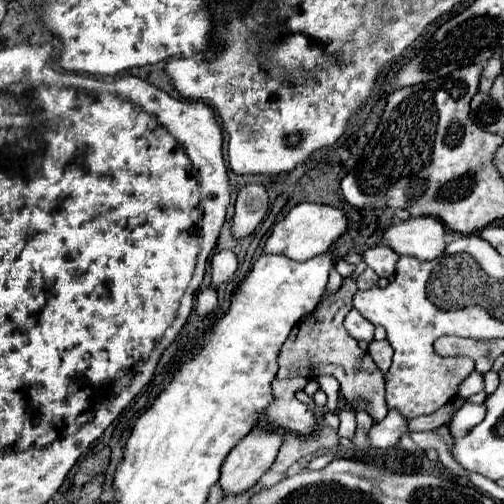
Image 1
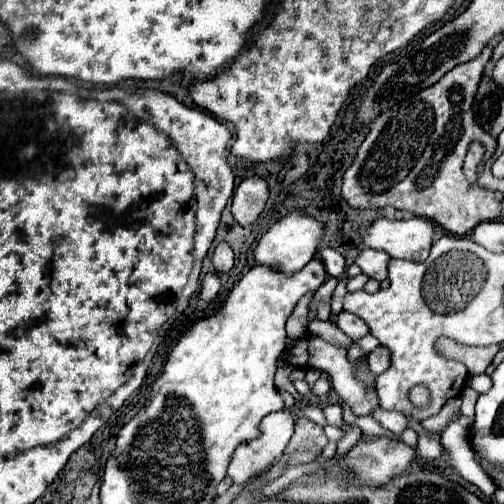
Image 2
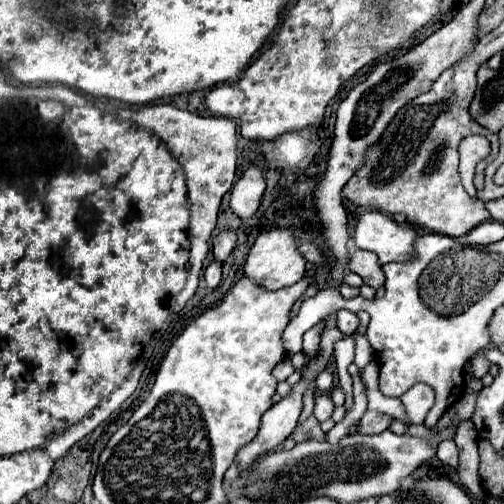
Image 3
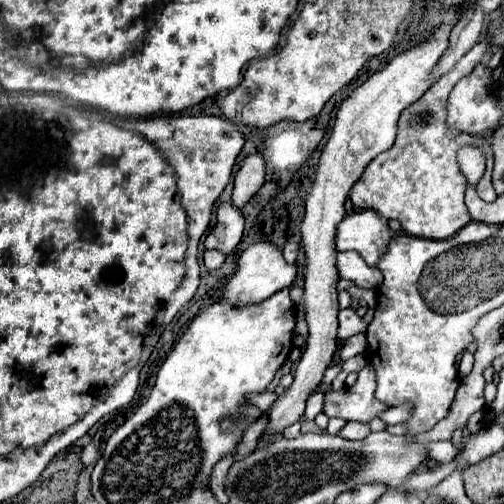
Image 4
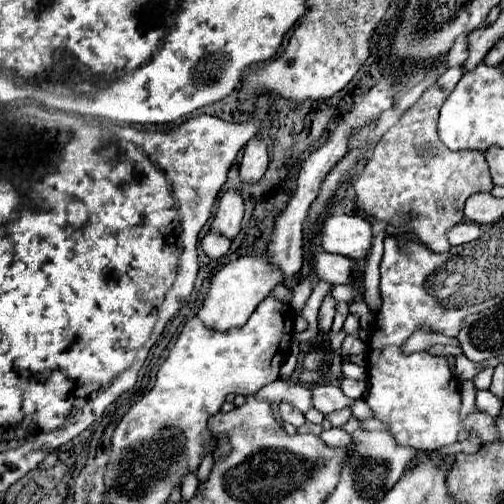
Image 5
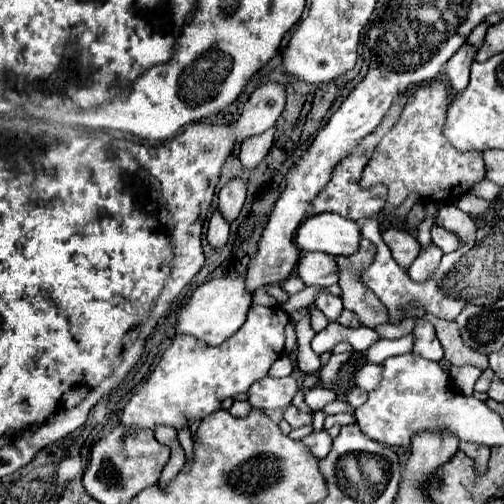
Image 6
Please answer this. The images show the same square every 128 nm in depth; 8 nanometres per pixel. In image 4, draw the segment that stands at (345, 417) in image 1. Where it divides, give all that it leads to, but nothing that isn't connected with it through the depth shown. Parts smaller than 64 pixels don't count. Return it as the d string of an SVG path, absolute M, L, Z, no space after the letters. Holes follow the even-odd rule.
M312 392L306 400L306 420L314 420L314 416L318 412L322 412L322 404L324 404L324 394L322 392Z

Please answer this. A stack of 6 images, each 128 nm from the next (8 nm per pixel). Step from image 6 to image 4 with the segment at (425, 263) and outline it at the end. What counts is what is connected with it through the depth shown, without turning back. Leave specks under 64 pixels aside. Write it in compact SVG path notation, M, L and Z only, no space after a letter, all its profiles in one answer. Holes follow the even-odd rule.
M478 42L458 64L446 72L418 102L408 106L398 120L396 142L390 150L378 154L364 170L360 180L350 190L350 200L356 208L374 210L386 220L398 220L402 230L410 236L444 240L454 236L464 224L470 222L468 210L464 206L464 192L468 188L466 176L458 168L458 150L462 146L474 146L484 150L486 172L476 184L482 200L494 200L496 192L490 180L492 174L492 148L490 140L480 140L474 136L448 136L444 126L444 100L456 86L456 82L468 76L484 56L488 56L488 44Z

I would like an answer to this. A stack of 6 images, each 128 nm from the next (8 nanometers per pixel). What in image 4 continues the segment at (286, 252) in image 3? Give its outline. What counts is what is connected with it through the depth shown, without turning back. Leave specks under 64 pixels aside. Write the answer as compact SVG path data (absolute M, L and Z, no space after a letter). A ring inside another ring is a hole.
M258 242L252 244L250 248L246 248L234 268L232 278L228 280L224 292L220 294L222 302L228 302L234 308L242 308L242 306L250 306L250 304L260 304L266 298L270 298L274 292L290 288L290 284L296 278L296 266L286 264L282 252L270 244L270 242Z

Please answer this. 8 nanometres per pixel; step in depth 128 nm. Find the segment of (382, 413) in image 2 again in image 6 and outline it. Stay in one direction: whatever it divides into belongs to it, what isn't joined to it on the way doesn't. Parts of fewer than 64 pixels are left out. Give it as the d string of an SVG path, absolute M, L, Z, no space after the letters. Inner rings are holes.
M326 430L312 432L312 434L304 436L302 442L312 452L312 456L316 456L316 458L324 458L330 452L330 448L332 448L332 438L328 436Z

